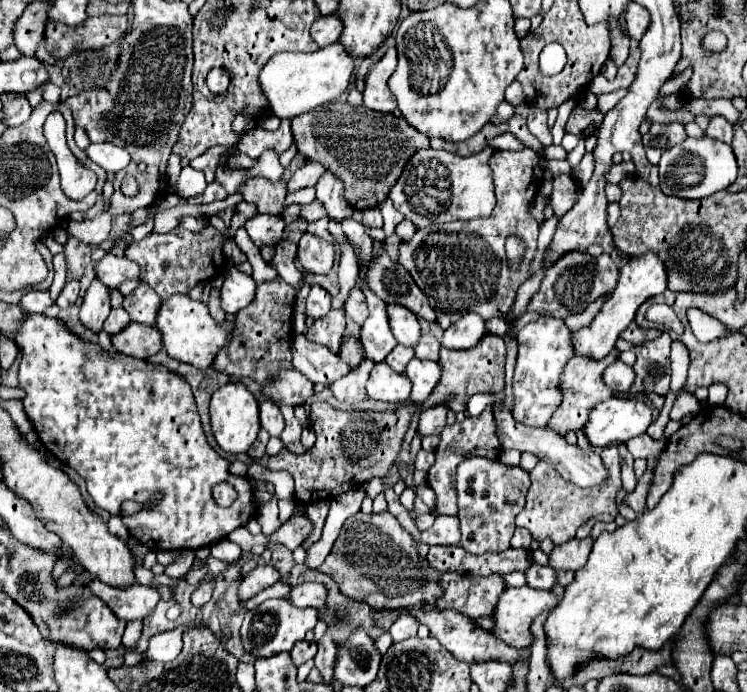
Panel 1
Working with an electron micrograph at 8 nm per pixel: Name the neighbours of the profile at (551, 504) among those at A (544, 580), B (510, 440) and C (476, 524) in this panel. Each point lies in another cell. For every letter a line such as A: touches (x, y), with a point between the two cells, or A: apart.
A: apart
B: touches (576, 483)
C: touches (525, 500)

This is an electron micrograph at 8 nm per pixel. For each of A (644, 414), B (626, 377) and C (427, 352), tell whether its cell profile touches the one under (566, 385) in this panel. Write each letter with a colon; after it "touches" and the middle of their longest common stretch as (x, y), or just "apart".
A: touches (591, 409)
B: touches (603, 378)
C: apart

